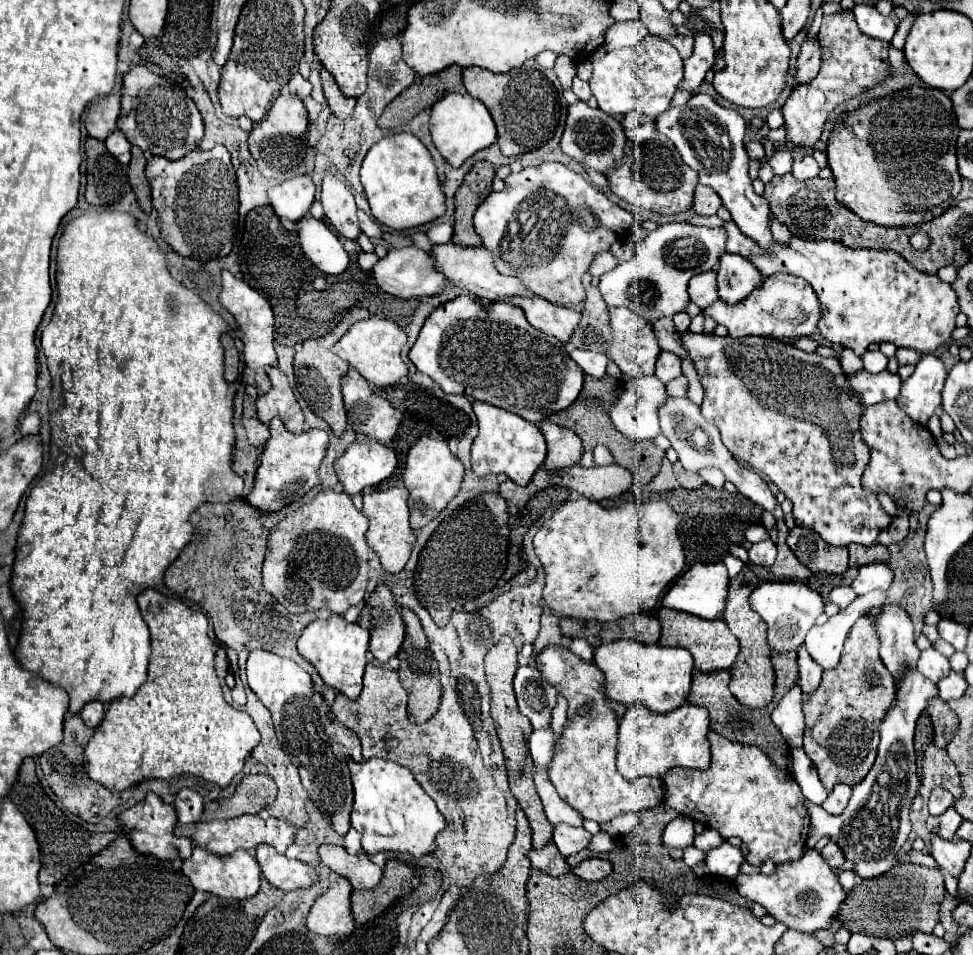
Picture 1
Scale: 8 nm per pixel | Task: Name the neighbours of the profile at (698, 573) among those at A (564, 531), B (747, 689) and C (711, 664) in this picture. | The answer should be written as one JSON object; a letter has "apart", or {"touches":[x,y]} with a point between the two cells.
{"A":{"touches":[670,585]},"B":{"touches":[726,597]},"C":{"touches":[690,613]}}

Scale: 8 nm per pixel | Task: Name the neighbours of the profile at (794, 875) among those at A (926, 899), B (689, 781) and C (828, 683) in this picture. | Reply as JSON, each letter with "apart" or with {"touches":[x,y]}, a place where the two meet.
{"A":{"touches":[839,906]},"B":{"touches":[794,859]},"C":"apart"}

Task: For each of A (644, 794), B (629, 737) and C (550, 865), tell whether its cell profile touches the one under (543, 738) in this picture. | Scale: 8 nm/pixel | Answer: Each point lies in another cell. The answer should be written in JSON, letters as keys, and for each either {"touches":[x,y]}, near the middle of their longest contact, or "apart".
{"A":{"touches":[550,756]},"B":"apart","C":"apart"}

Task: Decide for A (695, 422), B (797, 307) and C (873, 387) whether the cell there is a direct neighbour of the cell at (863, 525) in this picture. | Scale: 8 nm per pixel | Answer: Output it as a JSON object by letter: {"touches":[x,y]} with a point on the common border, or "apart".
{"A":{"touches":[721,438]},"B":{"touches":[759,335]},"C":{"touches":[853,392]}}

